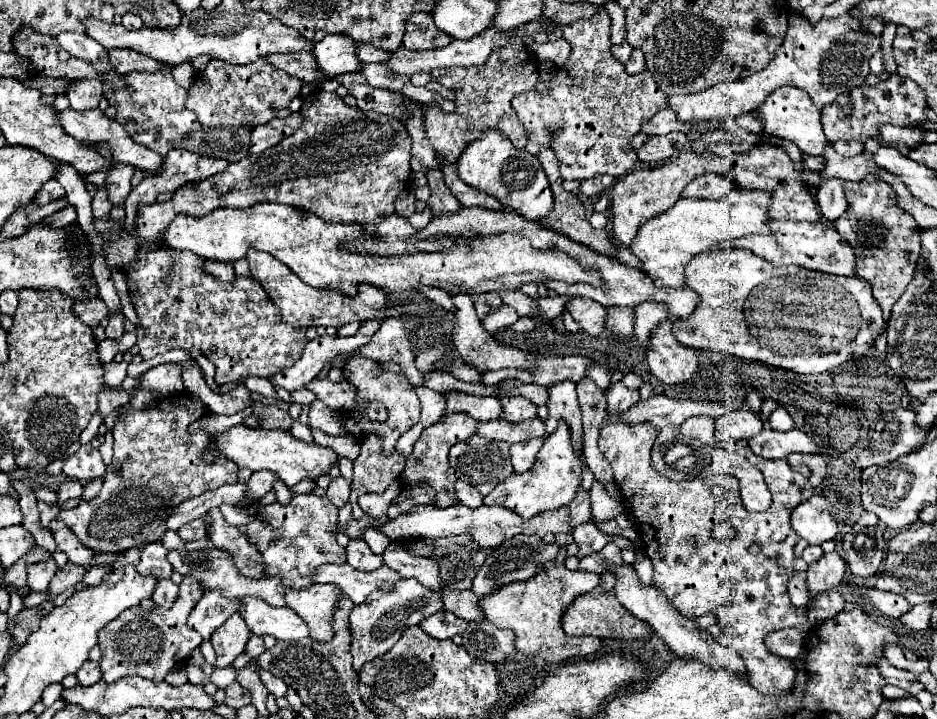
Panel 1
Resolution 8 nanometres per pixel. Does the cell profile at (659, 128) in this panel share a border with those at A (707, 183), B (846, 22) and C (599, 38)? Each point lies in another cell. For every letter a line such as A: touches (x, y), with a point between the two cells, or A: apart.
A: apart
B: touches (677, 117)
C: touches (650, 117)

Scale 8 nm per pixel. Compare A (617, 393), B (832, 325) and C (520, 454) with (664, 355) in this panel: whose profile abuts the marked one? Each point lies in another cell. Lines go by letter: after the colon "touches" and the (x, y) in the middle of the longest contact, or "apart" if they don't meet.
A: apart
B: touches (678, 340)
C: apart

